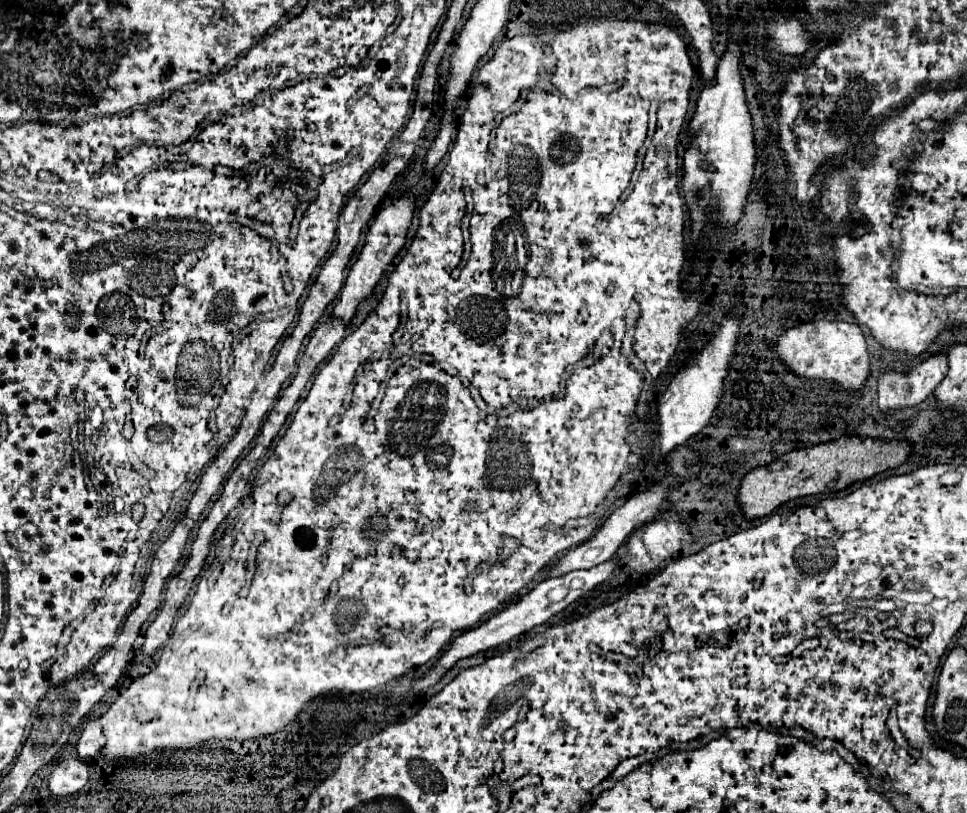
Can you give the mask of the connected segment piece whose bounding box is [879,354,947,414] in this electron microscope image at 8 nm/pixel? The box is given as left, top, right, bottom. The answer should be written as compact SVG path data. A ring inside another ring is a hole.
M935 354L933 358L917 364L909 374L885 372L879 376L879 410L891 414L903 408L921 404L947 374L947 356Z

